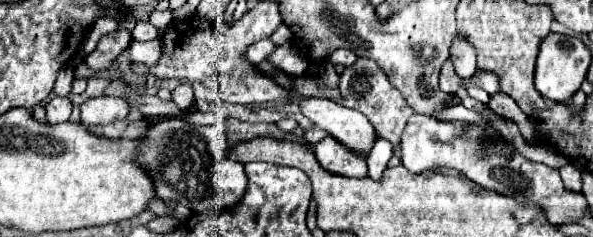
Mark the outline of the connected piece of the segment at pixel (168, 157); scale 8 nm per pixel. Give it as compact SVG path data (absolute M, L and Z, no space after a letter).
M184 119L152 121L142 135L142 147L134 157L134 163L146 169L154 183L158 199L172 199L190 211L204 213L212 207L224 209L238 203L246 191L244 165L228 157L230 145L226 141L224 127L200 127L190 125Z

